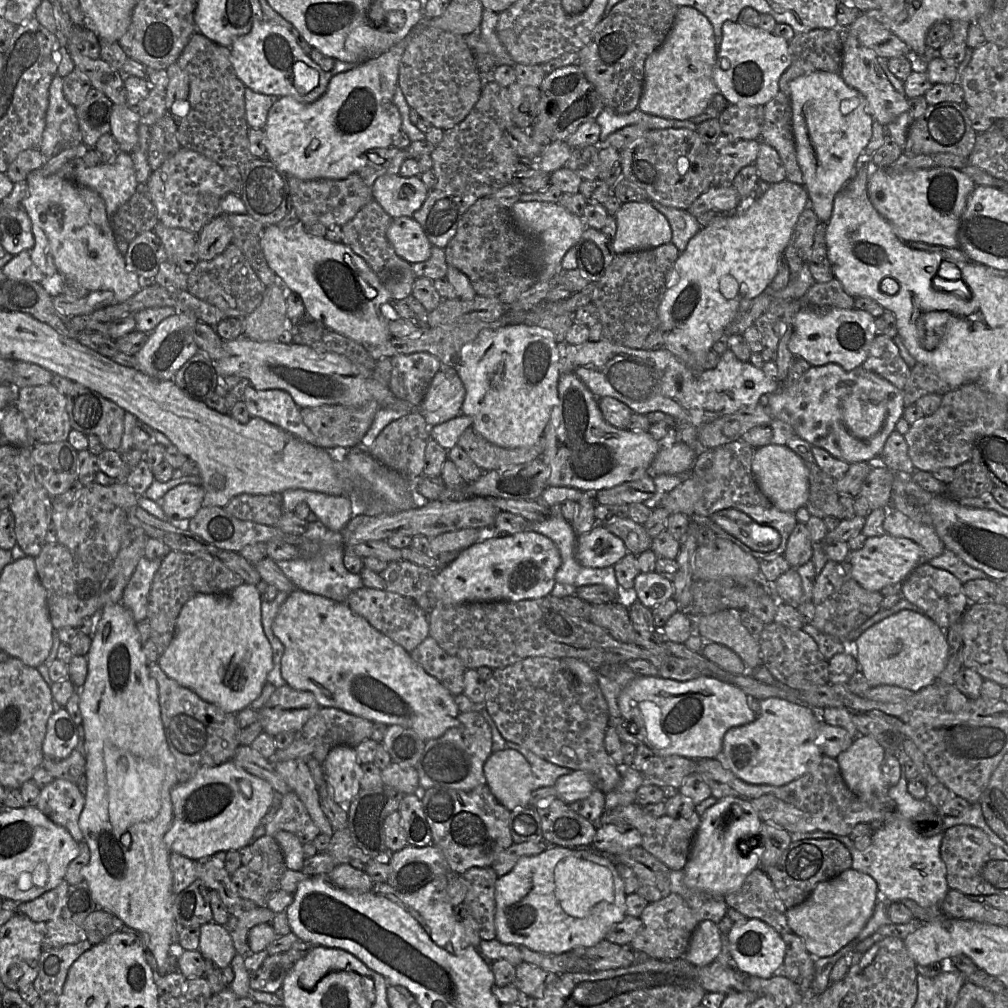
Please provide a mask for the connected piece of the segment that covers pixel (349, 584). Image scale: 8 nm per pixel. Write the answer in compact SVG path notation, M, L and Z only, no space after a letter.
M312 511L309 513L307 521L310 522L310 525L301 535L303 556L297 559L279 560L276 561L276 564L298 589L338 602L346 602L348 596L355 590L364 587L364 584L359 574L352 574L344 566L343 555L346 546L343 542L343 530L335 532L328 529L317 520Z

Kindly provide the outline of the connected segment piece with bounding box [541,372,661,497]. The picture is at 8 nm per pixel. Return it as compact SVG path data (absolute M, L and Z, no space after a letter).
M562 372L557 388L558 402L552 409L543 433L541 454L549 470L548 486L576 488L584 493L593 493L595 497L595 492L599 490L638 480L649 473L650 465L661 447L659 441L649 432L634 432L610 425L598 407L598 399L575 374Z

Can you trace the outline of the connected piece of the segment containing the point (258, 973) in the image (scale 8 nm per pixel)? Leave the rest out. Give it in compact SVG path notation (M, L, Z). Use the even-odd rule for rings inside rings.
M285 953L269 955L255 972L250 973L251 990L275 993L282 988L292 966Z

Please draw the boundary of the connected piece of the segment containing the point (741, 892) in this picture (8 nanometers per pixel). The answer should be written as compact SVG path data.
M760 866L748 874L738 890L726 894L724 901L728 907L734 908L745 917L766 922L779 934L791 931L787 908L771 879Z

